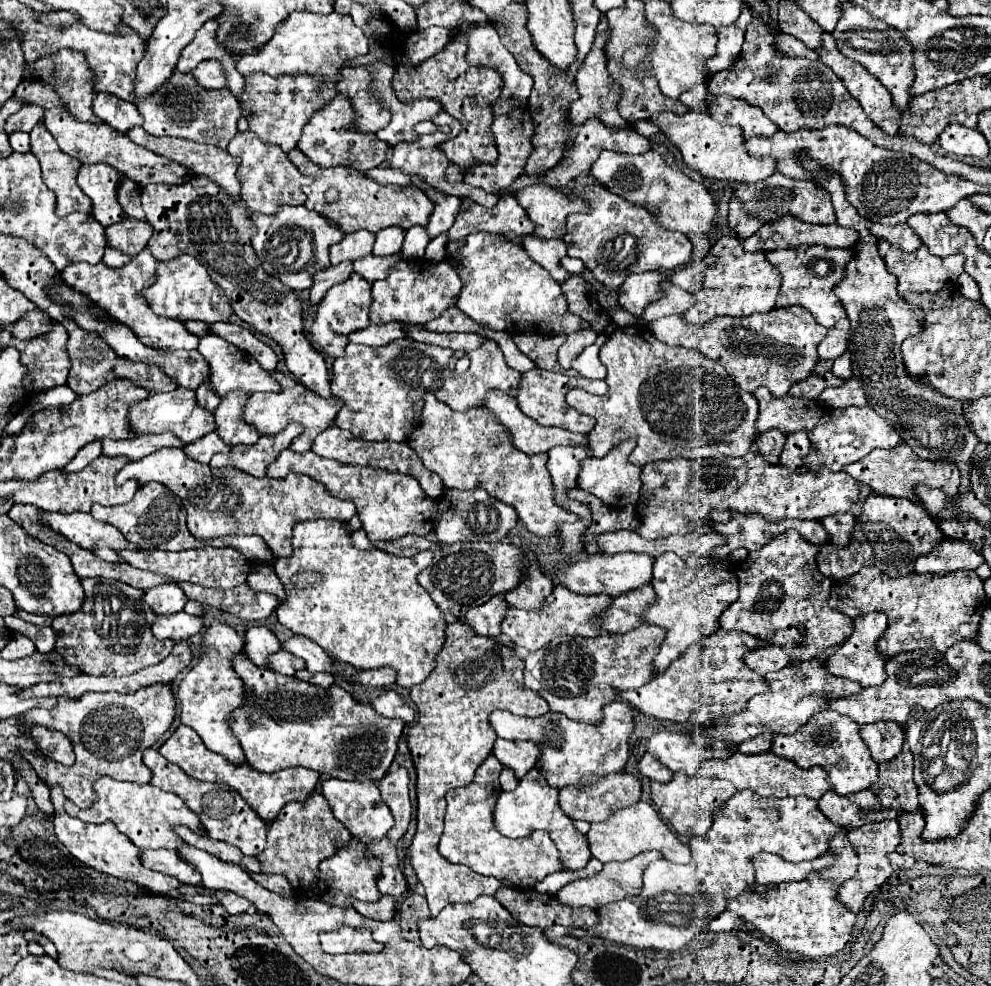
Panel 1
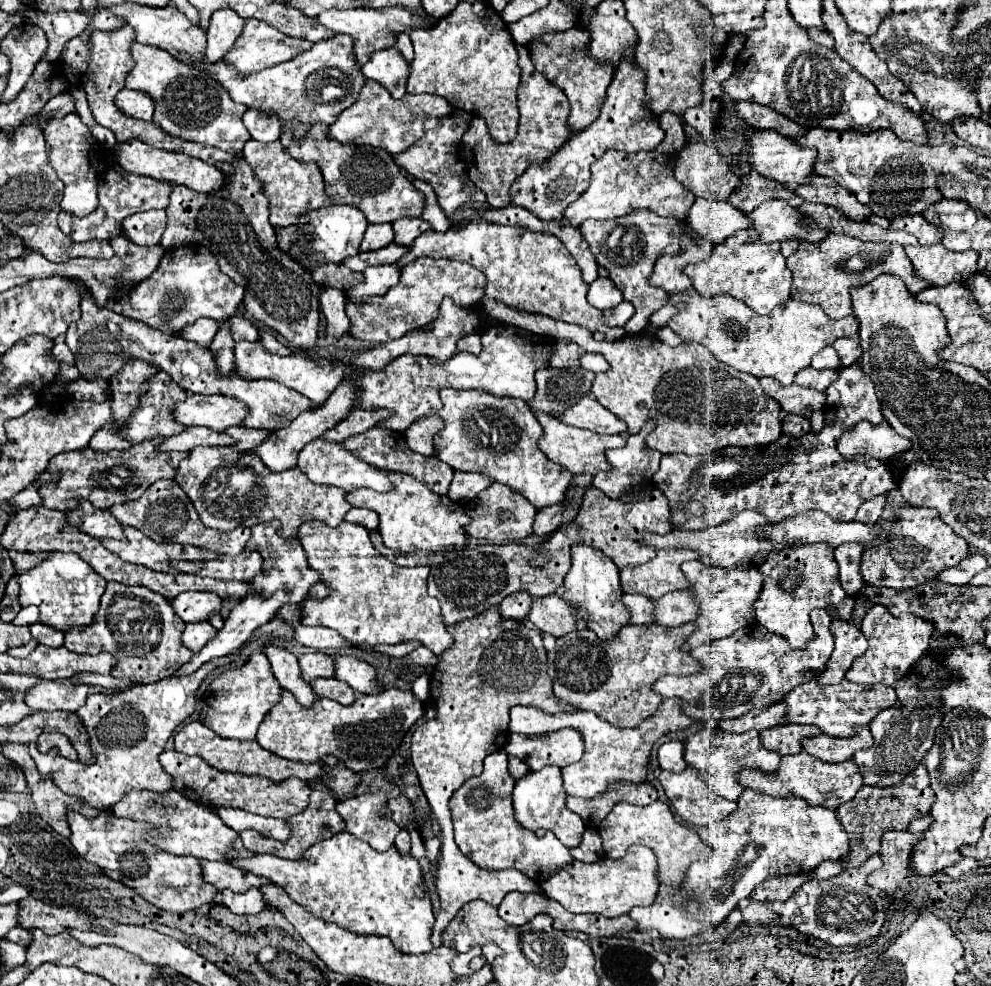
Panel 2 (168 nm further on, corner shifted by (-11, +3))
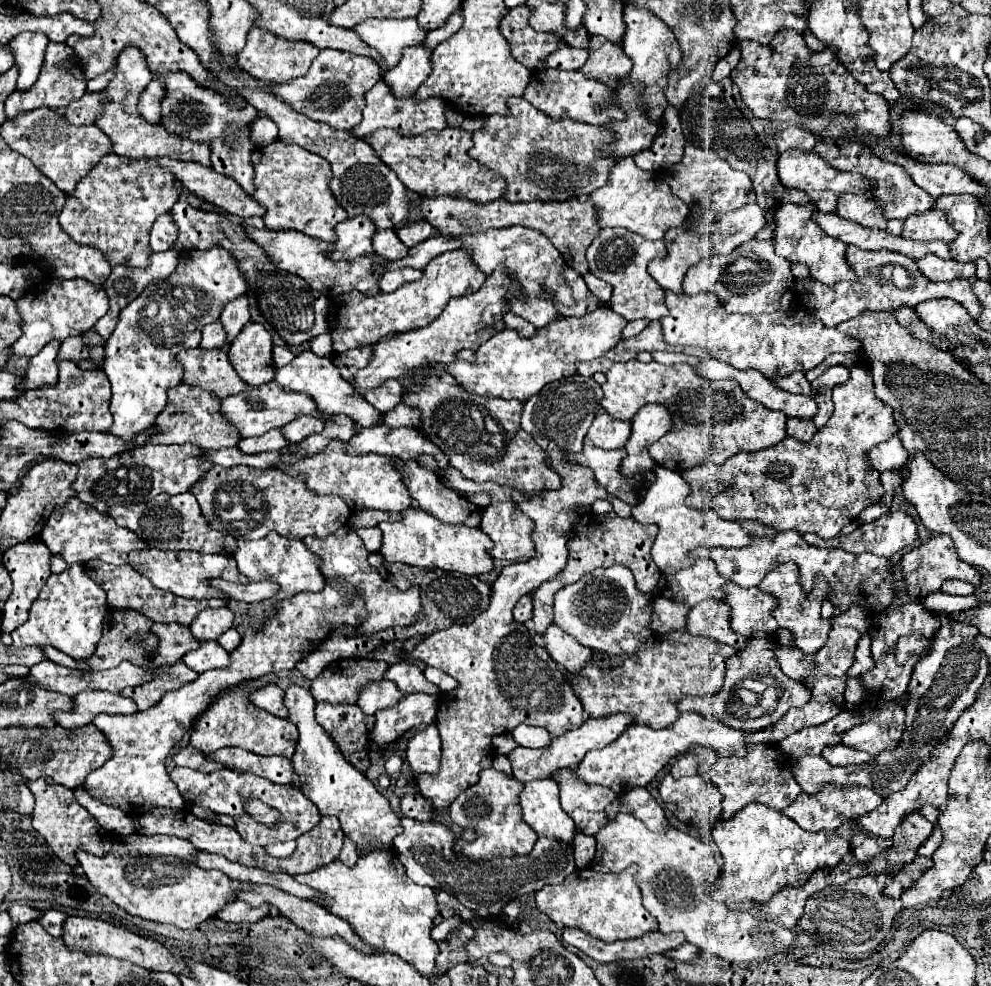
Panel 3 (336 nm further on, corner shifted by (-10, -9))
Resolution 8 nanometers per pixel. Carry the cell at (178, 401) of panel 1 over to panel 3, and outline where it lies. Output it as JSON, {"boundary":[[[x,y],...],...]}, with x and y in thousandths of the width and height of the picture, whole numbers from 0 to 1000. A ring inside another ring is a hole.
{"boundary":[[[275,386],[267,388],[267,390],[261,390],[261,392],[251,392],[247,399],[229,403],[227,407],[223,407],[221,419],[223,419],[225,425],[229,425],[239,435],[239,439],[245,445],[247,443],[259,443],[259,441],[269,439],[271,435],[284,433],[284,431],[292,429],[296,423],[300,423],[302,419],[304,421],[316,421],[316,423],[328,425],[328,423],[324,423],[324,419],[320,419],[316,415],[316,405],[314,403],[308,403],[304,399],[288,399]]]}

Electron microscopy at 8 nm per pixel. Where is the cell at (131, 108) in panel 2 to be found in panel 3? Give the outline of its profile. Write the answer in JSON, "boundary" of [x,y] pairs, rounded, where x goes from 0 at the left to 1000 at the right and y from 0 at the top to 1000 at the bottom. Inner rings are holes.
{"boundary":[[[154,80],[140,98],[138,113],[152,127],[158,127],[162,121],[162,111],[160,111],[162,98],[166,98],[166,90],[162,90],[162,84],[158,80]]]}

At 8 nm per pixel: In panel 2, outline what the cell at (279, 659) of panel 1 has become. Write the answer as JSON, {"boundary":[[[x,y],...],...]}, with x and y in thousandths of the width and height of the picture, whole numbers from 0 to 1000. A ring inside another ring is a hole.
{"boundary":[[[309,662],[303,666],[303,676],[305,676],[305,687],[307,691],[317,691],[321,687],[333,689],[337,687],[337,668],[329,662]]]}

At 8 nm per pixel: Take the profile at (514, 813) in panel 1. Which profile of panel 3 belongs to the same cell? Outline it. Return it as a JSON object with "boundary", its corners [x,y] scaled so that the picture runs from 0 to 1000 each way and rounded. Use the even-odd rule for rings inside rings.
{"boundary":[[[542,790],[530,794],[530,800],[524,806],[528,833],[544,847],[578,855],[580,837],[578,831],[566,820],[564,814],[564,796],[558,790]]]}

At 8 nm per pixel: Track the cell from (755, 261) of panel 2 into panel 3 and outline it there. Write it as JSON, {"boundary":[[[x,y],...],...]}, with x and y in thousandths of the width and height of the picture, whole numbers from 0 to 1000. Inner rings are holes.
{"boundary":[[[754,244],[746,248],[736,259],[719,261],[695,273],[689,285],[689,295],[693,299],[705,297],[721,297],[728,309],[736,317],[744,319],[770,319],[780,317],[792,311],[792,307],[800,307],[802,303],[802,281],[796,273],[796,265],[782,259],[780,244]]]}

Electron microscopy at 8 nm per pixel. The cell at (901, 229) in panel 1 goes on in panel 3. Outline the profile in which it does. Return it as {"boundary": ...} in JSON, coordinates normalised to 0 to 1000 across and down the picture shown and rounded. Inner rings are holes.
{"boundary":[[[937,212],[937,216],[925,216],[911,226],[909,240],[921,244],[962,244],[966,236],[962,236],[960,228],[954,224],[954,216]]]}

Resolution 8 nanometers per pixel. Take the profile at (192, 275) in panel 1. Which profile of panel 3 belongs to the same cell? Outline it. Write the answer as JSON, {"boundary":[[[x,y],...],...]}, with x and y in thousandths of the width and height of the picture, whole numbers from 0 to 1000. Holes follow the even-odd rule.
{"boundary":[[[223,251],[209,255],[185,255],[179,273],[166,283],[146,291],[146,295],[120,317],[120,328],[106,350],[106,380],[112,386],[114,431],[108,439],[132,449],[154,431],[154,423],[166,413],[169,395],[183,388],[185,374],[179,368],[179,354],[199,352],[203,334],[221,324],[223,313],[243,301],[249,289]]]}

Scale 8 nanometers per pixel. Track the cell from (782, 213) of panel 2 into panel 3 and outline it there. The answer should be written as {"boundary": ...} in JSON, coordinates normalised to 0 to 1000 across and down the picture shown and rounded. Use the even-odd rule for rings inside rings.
{"boundary":[[[800,206],[788,208],[780,216],[782,232],[780,232],[780,244],[782,244],[782,257],[796,263],[812,267],[818,275],[818,281],[824,281],[824,285],[832,289],[841,289],[845,285],[861,285],[863,279],[857,273],[853,265],[853,253],[855,248],[851,244],[845,244],[843,240],[837,240],[820,222],[818,222],[818,208],[806,210]]]}

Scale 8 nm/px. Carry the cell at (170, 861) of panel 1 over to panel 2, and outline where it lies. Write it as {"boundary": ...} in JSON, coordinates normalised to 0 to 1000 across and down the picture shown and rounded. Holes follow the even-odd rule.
{"boundary":[[[202,873],[202,875],[204,875],[204,883],[206,883],[208,894],[214,896],[220,904],[234,902],[238,906],[244,906],[254,900],[268,898],[268,891],[248,885],[246,881],[240,881],[232,875],[224,875],[224,873]]]}

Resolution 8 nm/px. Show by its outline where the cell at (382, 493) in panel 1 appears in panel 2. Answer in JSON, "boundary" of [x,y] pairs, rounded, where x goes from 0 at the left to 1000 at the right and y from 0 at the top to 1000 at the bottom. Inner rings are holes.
{"boundary":[[[394,480],[394,488],[398,496],[392,500],[377,500],[373,496],[359,496],[349,502],[351,510],[357,514],[369,514],[381,520],[383,524],[383,543],[387,553],[394,557],[402,557],[406,561],[418,559],[460,559],[472,553],[472,543],[468,532],[474,530],[468,514],[464,510],[454,508],[452,504],[444,504],[436,500],[426,488],[408,482],[408,480]]]}

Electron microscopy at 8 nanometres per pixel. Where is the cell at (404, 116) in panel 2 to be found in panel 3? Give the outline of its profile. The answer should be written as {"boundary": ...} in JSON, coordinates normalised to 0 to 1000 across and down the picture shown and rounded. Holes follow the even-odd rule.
{"boundary":[[[382,82],[380,86],[376,86],[370,92],[370,106],[368,106],[368,115],[366,115],[366,123],[356,131],[356,139],[358,141],[368,141],[372,137],[376,137],[380,131],[391,129],[401,133],[403,137],[425,137],[433,131],[449,131],[451,129],[451,117],[449,117],[449,104],[445,104],[445,100],[433,100],[433,102],[401,102],[397,100],[397,96],[393,94],[393,90],[388,90],[388,84]]]}

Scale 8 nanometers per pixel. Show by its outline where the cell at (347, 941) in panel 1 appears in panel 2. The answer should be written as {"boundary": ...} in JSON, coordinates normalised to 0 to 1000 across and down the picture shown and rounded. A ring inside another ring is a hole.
{"boundary":[[[345,843],[315,857],[301,873],[283,871],[279,867],[256,867],[252,871],[236,871],[232,875],[260,889],[272,891],[319,930],[335,934],[355,946],[387,948],[410,969],[430,967],[436,962],[436,916],[428,898],[424,875],[414,865],[406,867],[398,859],[392,863],[379,863],[369,853]]]}

